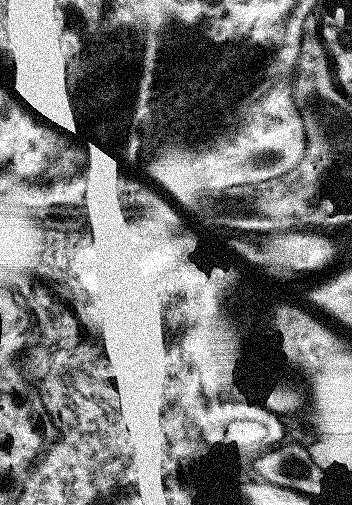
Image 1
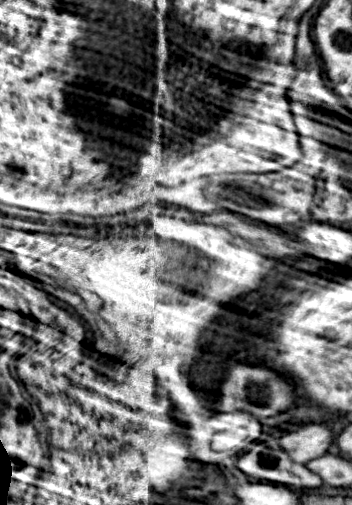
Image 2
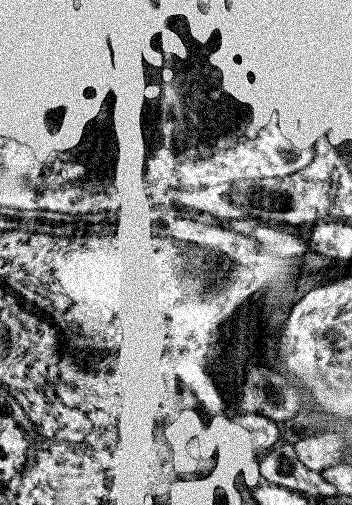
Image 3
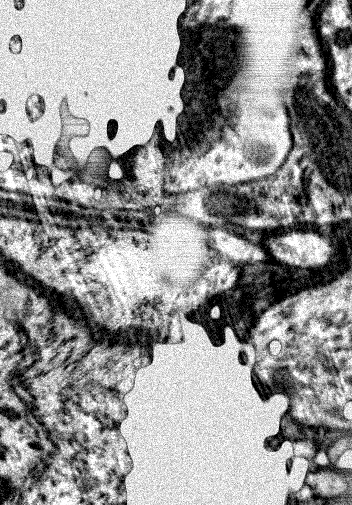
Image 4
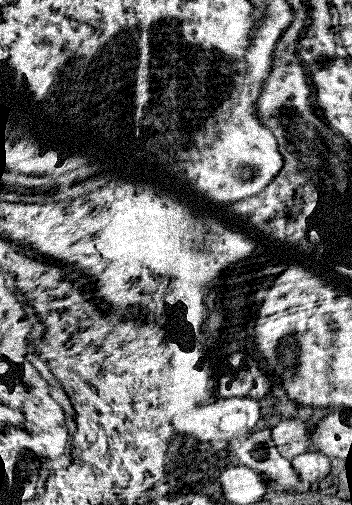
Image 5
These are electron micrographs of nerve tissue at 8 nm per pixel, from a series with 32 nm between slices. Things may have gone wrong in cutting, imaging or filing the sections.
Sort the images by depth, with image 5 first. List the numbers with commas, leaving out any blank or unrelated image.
5, 4, 1, 3, 2

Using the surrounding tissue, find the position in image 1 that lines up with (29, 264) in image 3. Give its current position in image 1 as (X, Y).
(50, 260)

